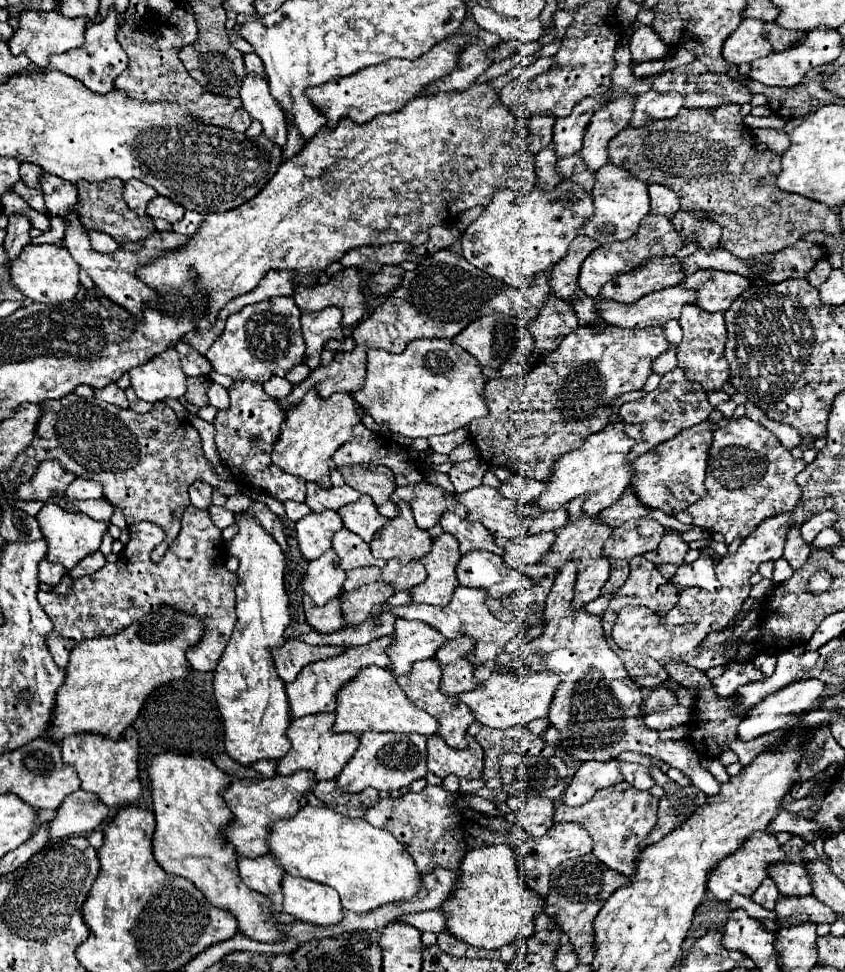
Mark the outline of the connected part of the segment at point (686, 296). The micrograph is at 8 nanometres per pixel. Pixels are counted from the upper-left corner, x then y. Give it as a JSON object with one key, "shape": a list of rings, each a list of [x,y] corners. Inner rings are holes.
{"shape":[[[676,285],[676,287],[666,287],[664,291],[648,293],[634,303],[620,303],[620,301],[612,301],[612,299],[596,299],[594,309],[596,309],[598,317],[602,317],[608,325],[618,325],[618,327],[626,327],[626,329],[642,329],[646,325],[654,327],[654,325],[664,325],[670,319],[678,319],[680,309],[688,303],[694,303],[694,301],[696,301],[696,293],[692,293],[692,289],[684,289],[684,287]]]}

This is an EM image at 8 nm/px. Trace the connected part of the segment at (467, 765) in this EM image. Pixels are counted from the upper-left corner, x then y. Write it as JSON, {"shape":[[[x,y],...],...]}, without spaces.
{"shape":[[[440,735],[428,737],[428,769],[436,777],[456,775],[464,779],[478,779],[484,767],[484,753],[478,741],[468,735],[466,749],[450,749]]]}

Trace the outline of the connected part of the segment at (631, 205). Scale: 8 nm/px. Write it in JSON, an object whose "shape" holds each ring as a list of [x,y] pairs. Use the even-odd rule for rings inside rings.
{"shape":[[[606,163],[596,173],[596,183],[592,189],[594,197],[594,215],[584,227],[584,233],[600,243],[610,243],[616,239],[628,239],[636,233],[642,217],[650,211],[650,199],[648,199],[648,185],[644,185],[640,179],[632,177],[626,169],[620,169],[612,163]]]}

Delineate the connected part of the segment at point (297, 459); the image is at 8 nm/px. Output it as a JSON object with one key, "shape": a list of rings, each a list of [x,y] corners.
{"shape":[[[310,393],[300,405],[286,413],[284,429],[272,449],[272,463],[282,471],[302,477],[304,481],[314,481],[322,489],[330,487],[330,457],[332,453],[348,441],[352,427],[362,419],[358,415],[358,403],[348,393],[334,393],[328,401]]]}

